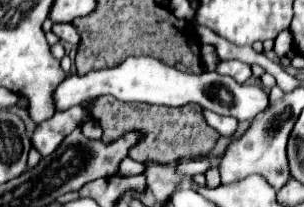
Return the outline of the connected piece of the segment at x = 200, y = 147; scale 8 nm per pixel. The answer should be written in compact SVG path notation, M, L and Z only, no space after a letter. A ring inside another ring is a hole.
M103 95L95 101L93 111L91 111L93 119L103 127L103 141L111 143L117 137L121 137L125 131L143 131L145 137L139 145L135 145L129 151L129 157L141 163L173 163L179 161L181 157L203 157L207 155L217 139L219 133L213 131L213 127L209 127L205 123L203 117L203 107L201 105L183 105L183 107L155 107L155 105L145 105L145 103L123 103L113 99L111 95Z

